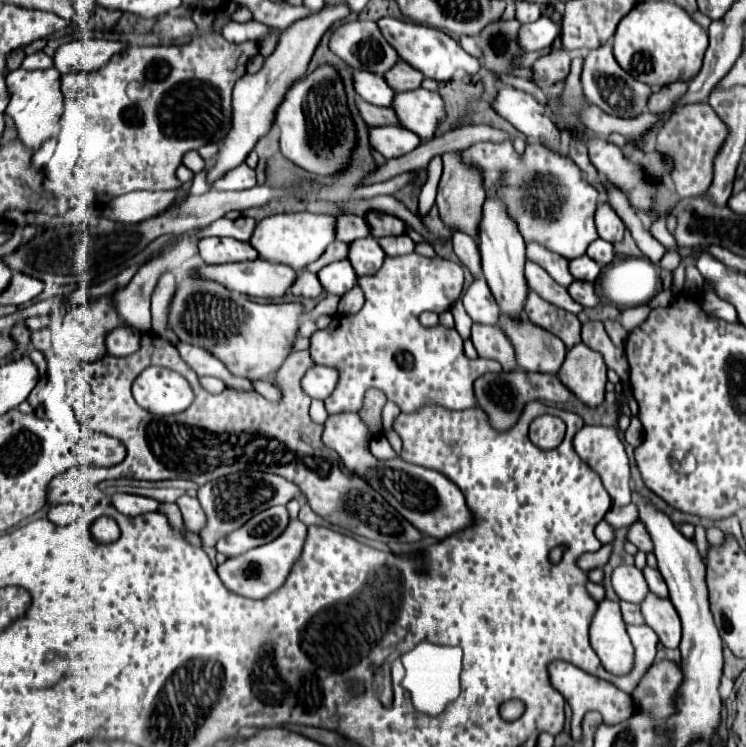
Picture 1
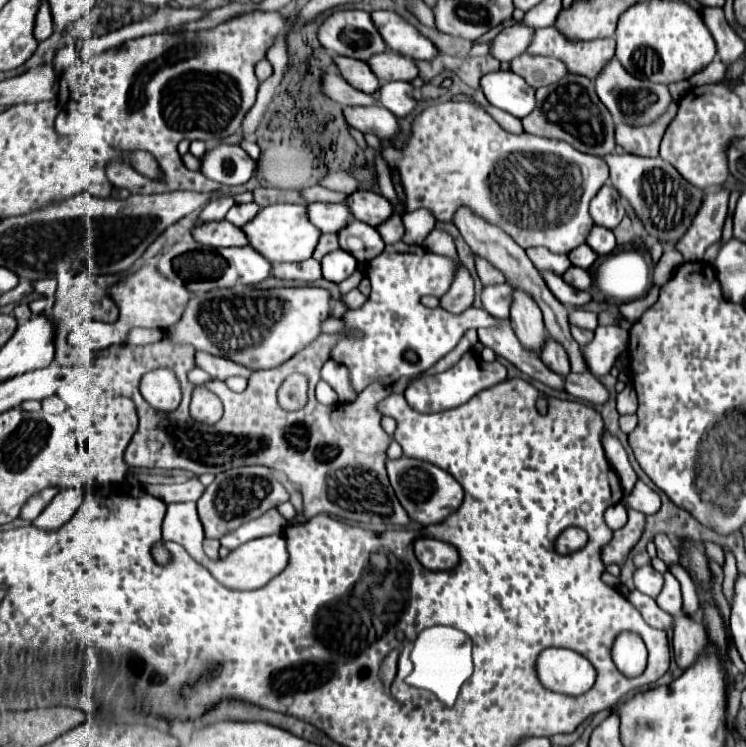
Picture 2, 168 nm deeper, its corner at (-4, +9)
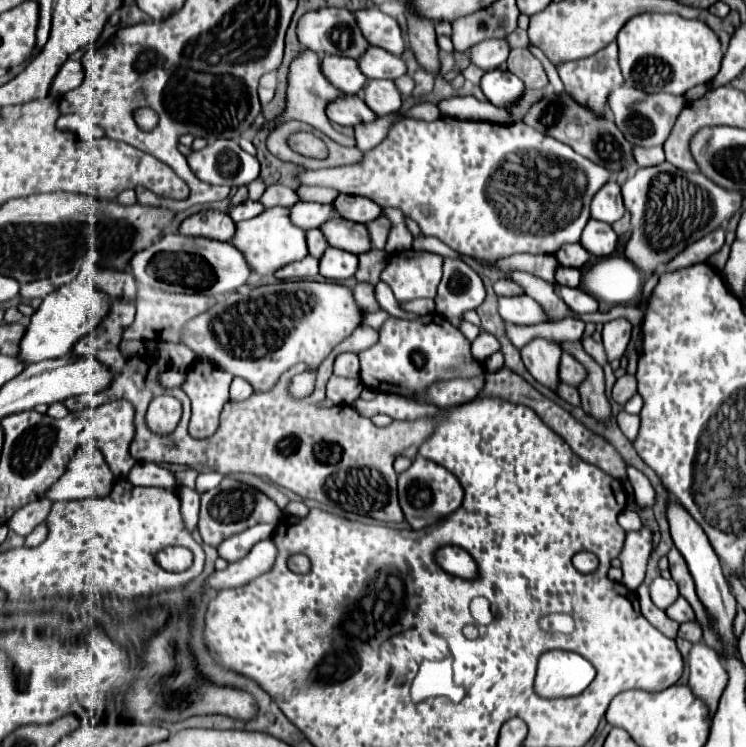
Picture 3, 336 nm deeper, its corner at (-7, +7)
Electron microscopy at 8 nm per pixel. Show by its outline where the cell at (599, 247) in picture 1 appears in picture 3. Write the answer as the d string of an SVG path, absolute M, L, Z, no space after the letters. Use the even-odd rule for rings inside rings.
M589 219L589 225L583 229L581 245L595 257L611 255L617 247L617 235L611 229L609 223L601 223L595 219Z

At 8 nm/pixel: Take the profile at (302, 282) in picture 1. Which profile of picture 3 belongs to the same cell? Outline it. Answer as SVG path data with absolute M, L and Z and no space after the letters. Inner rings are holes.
M307 255L301 261L295 261L293 265L285 265L275 273L275 277L281 279L281 281L287 281L287 279L313 279L317 275L319 275L319 261L311 255Z

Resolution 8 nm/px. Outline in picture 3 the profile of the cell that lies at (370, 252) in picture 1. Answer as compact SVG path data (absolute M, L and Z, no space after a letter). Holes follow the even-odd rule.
M333 213L333 217L321 227L321 231L325 233L325 239L331 247L345 249L355 255L361 255L373 249L367 227L357 225L355 221L345 221L337 213Z

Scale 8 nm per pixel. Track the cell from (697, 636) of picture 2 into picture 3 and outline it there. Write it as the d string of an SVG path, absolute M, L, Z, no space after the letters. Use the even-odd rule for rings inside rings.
M703 641L693 643L687 657L687 667L691 691L709 705L711 713L715 713L721 691L727 685L727 673L717 651L709 649L709 645L705 645Z

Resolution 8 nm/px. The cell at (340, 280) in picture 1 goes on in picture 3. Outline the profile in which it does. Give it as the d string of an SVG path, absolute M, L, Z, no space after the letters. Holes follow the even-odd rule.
M329 247L319 261L319 269L321 269L321 275L325 279L341 281L341 279L349 279L355 275L357 263L359 263L357 255Z

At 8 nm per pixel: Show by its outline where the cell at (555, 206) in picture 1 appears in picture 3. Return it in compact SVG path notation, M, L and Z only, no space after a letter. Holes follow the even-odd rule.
M405 117L391 127L389 135L377 147L363 153L359 163L303 171L299 177L301 185L333 187L339 193L369 197L379 207L401 209L419 225L423 235L439 237L461 255L487 261L515 253L557 253L561 245L579 243L581 231L589 221L591 199L609 179L609 169L575 153L569 145L537 133L521 121L501 125L453 117L439 117L435 121ZM519 199L525 205L525 213L519 211Z

